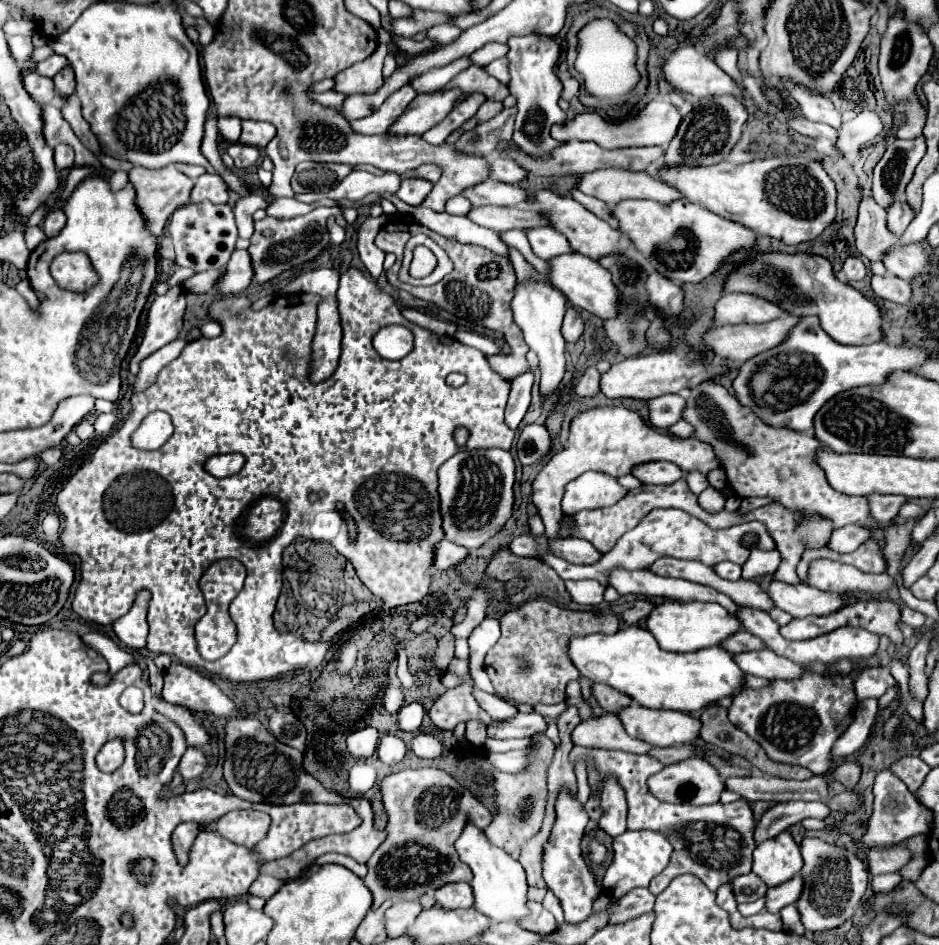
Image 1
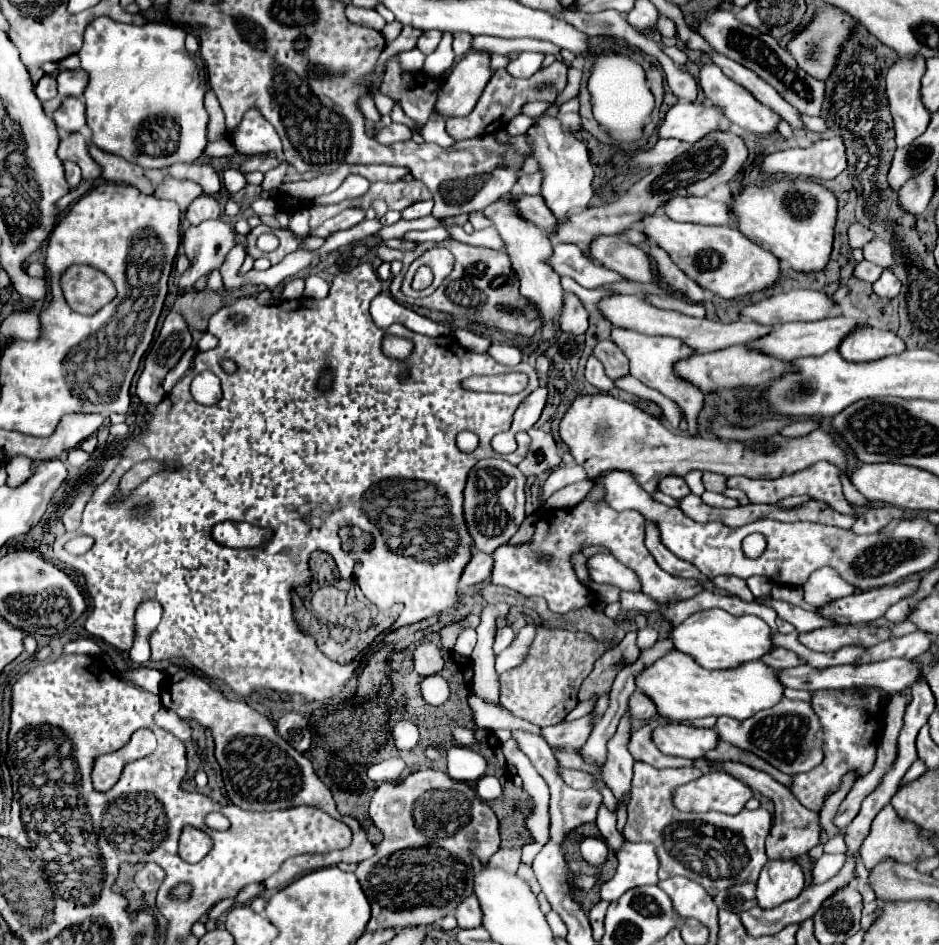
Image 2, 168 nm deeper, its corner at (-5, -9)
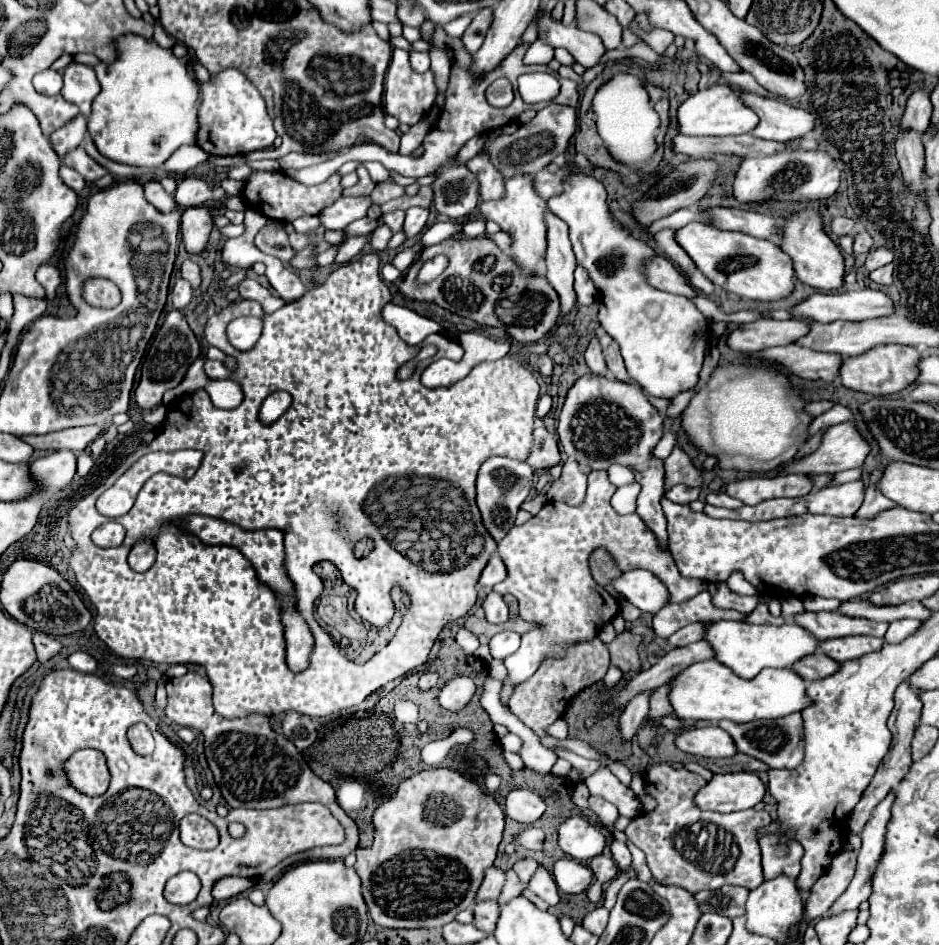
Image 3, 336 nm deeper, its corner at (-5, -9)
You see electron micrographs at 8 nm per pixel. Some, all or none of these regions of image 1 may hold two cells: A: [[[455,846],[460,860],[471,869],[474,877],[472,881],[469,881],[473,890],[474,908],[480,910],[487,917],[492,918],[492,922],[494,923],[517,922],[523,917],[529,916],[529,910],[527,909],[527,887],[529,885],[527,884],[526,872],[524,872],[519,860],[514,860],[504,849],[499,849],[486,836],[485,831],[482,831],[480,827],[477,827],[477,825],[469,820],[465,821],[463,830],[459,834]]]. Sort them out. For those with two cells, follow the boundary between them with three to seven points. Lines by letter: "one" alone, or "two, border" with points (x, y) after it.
A: one

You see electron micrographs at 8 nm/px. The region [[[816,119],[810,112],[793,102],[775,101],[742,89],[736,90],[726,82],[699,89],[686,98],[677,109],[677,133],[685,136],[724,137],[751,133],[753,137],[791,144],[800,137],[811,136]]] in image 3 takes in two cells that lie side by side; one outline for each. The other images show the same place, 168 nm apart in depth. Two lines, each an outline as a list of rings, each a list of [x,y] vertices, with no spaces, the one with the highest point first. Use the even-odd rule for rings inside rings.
[[[719,82],[708,88],[699,89],[686,98],[677,109],[677,133],[685,136],[724,137],[750,133],[759,117],[744,106],[738,91],[726,82]]]
[[[742,89],[737,91],[744,106],[759,117],[757,126],[750,130],[753,137],[789,145],[789,140],[797,143],[800,137],[811,136],[816,119],[810,112],[790,101],[775,101]]]

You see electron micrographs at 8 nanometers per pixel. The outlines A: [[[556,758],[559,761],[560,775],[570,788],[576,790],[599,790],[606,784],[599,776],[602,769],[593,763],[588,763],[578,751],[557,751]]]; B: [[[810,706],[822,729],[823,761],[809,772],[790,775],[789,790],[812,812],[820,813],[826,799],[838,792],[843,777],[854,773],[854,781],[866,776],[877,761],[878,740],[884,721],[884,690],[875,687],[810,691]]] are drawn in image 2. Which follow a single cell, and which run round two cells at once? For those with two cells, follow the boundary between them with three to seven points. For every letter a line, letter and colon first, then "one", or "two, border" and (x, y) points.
A: two, border (560, 767), (577, 769), (598, 776)
B: one

